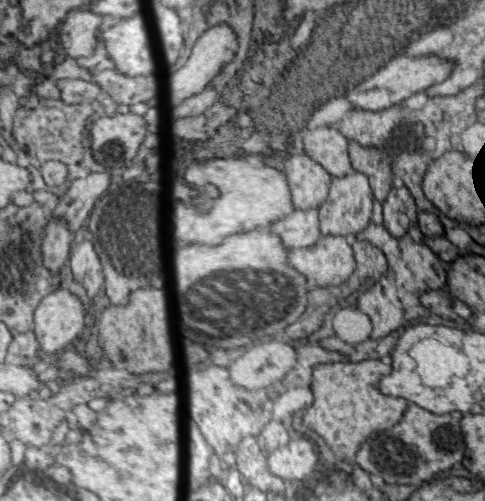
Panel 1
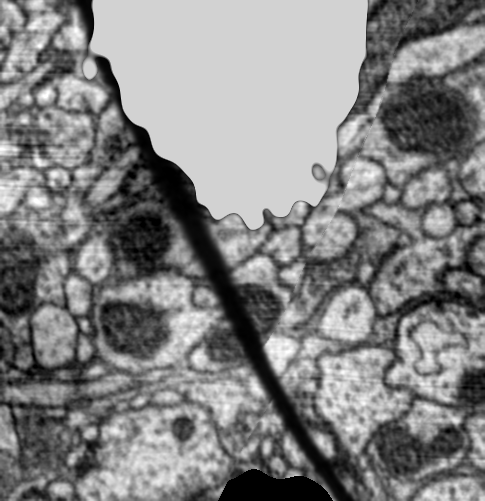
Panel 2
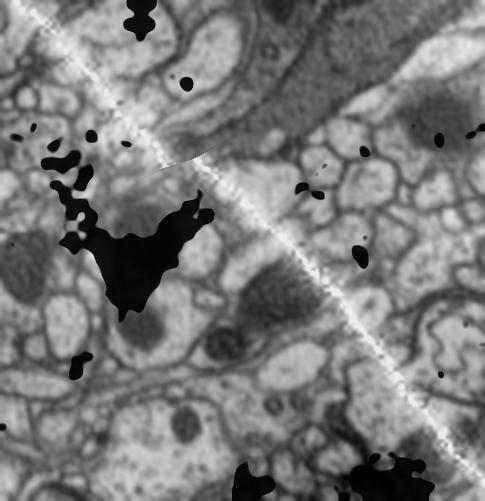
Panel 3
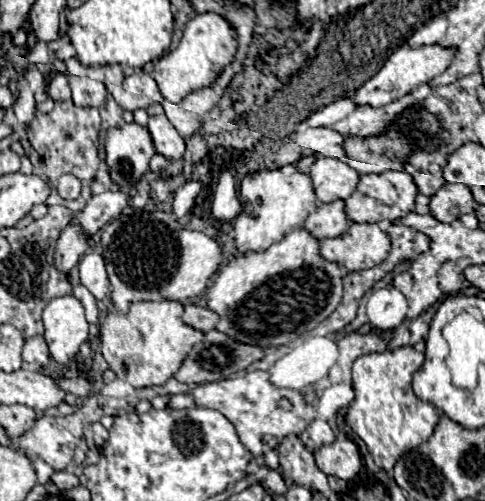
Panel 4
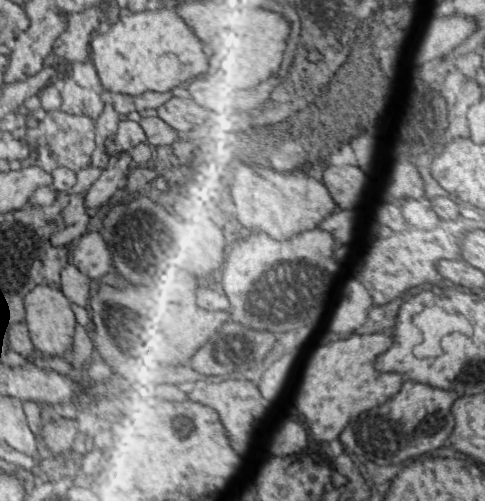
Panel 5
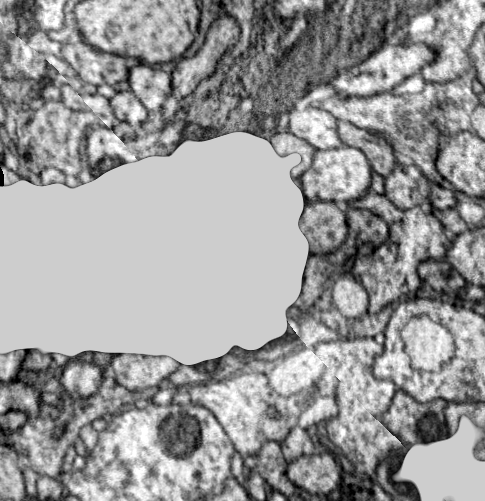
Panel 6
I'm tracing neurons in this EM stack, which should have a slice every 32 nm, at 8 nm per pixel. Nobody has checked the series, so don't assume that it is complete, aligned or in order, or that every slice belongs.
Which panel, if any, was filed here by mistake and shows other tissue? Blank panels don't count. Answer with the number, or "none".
none

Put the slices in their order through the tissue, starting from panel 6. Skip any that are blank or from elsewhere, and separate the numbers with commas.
6, 1, 4, 3, 5, 2

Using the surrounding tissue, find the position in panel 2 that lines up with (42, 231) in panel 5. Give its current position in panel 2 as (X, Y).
(40, 239)

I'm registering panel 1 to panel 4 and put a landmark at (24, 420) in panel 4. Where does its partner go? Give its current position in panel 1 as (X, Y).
(1, 404)

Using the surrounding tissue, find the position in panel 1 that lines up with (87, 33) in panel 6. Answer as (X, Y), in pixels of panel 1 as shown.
(121, 57)

